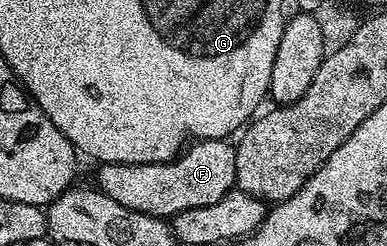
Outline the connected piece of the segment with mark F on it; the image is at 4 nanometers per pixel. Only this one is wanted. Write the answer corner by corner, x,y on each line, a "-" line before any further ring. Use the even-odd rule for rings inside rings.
228,139
193,140
180,154
161,164
101,164
98,167
96,187
107,198
158,218
172,218
195,206
211,206
223,194
234,191
236,147

